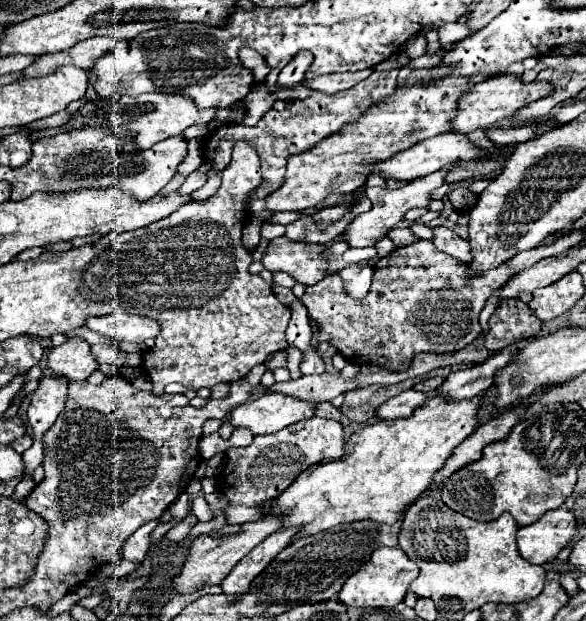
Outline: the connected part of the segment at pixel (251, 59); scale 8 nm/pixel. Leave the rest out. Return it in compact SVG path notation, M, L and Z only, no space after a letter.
M243 47L239 50L238 56L243 67L252 69L256 81L264 81L264 77L270 73L268 65L264 65L264 57L260 57L260 53L256 53L254 49Z

